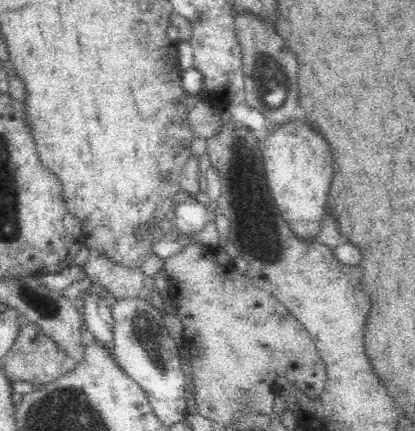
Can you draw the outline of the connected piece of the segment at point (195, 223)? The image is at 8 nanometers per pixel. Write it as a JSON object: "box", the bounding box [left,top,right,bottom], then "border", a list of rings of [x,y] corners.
{"box":[172,197,212,238],"border":[[[192,197],[184,203],[174,207],[175,218],[172,220],[174,228],[182,236],[194,238],[212,218],[212,207],[201,199]]]}

